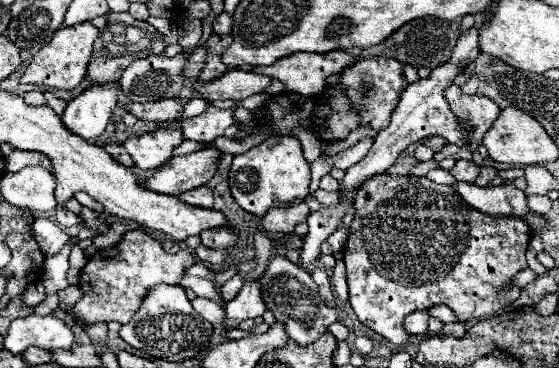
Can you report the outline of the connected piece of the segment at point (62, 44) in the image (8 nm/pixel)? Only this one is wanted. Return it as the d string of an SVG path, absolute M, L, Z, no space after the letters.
M89 21L55 31L53 39L33 57L33 61L21 75L21 83L41 83L57 89L77 87L87 75L87 63L93 57L93 43L97 37L99 37L99 29Z

